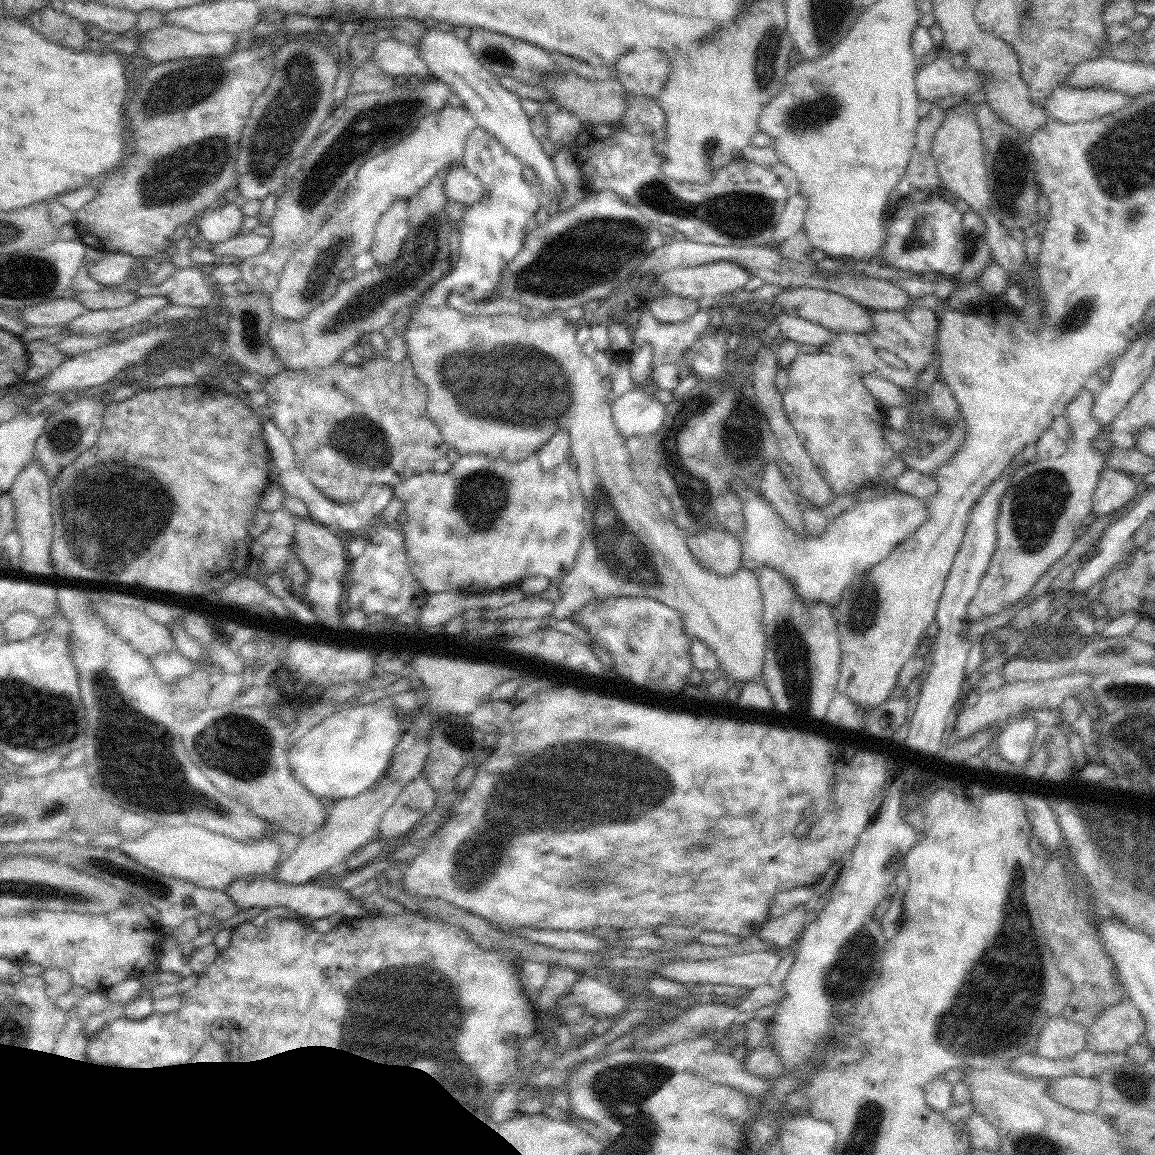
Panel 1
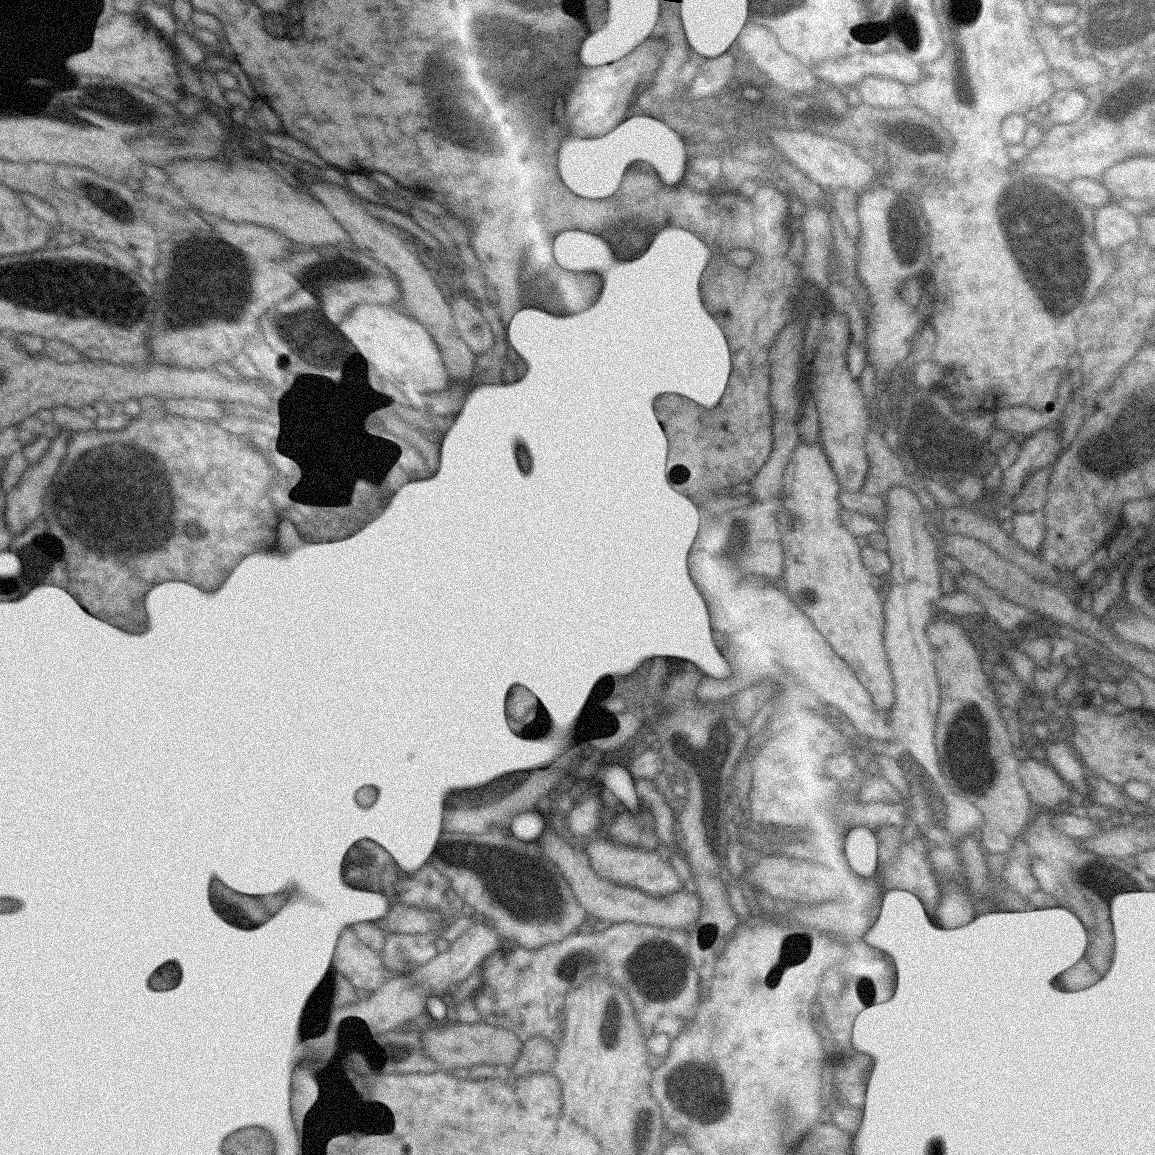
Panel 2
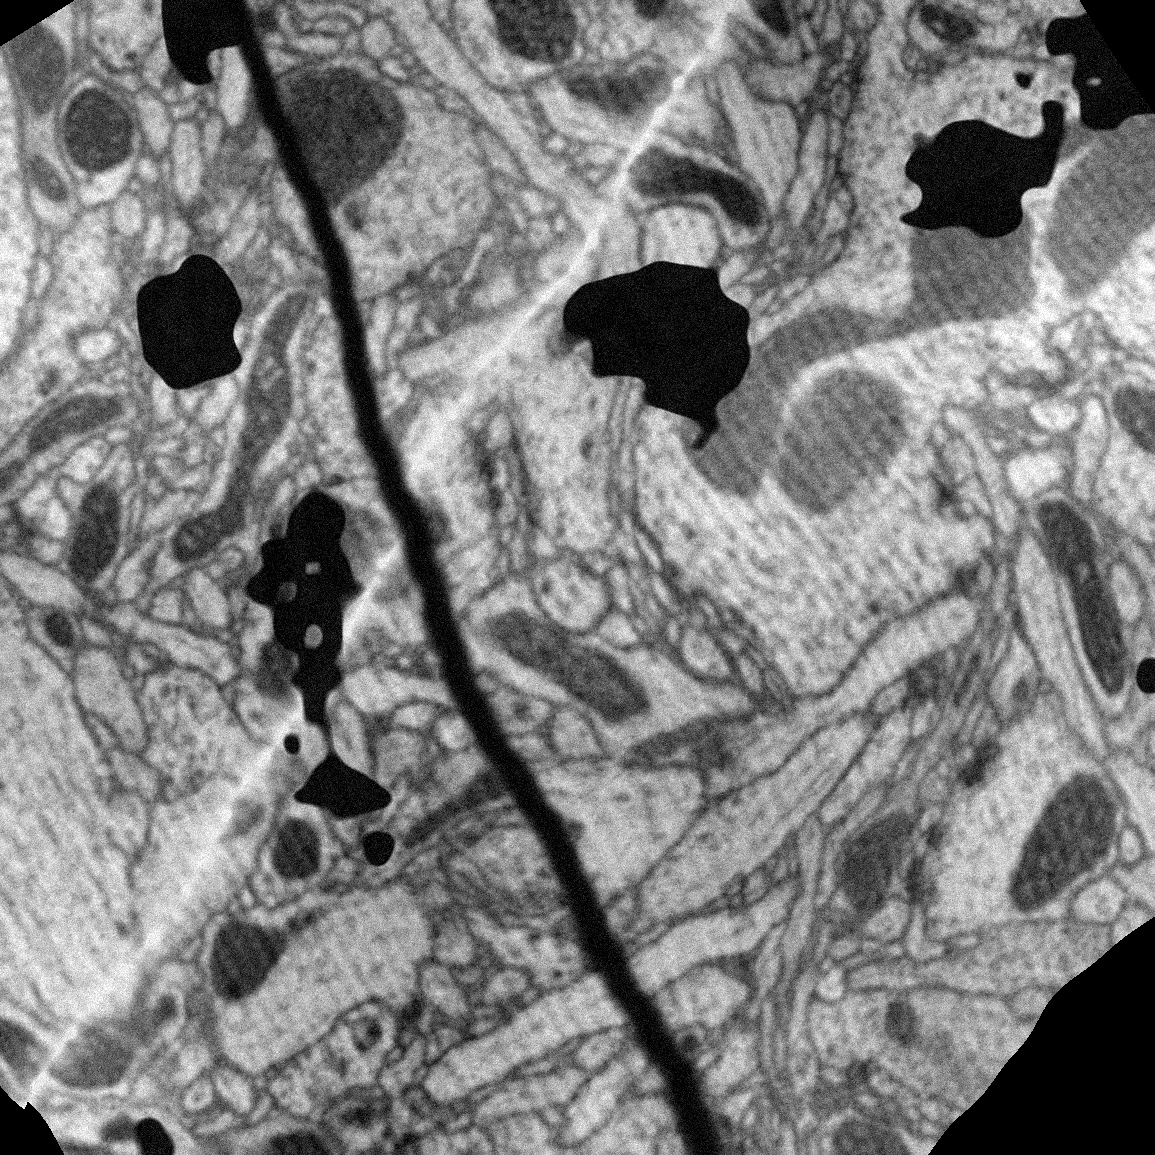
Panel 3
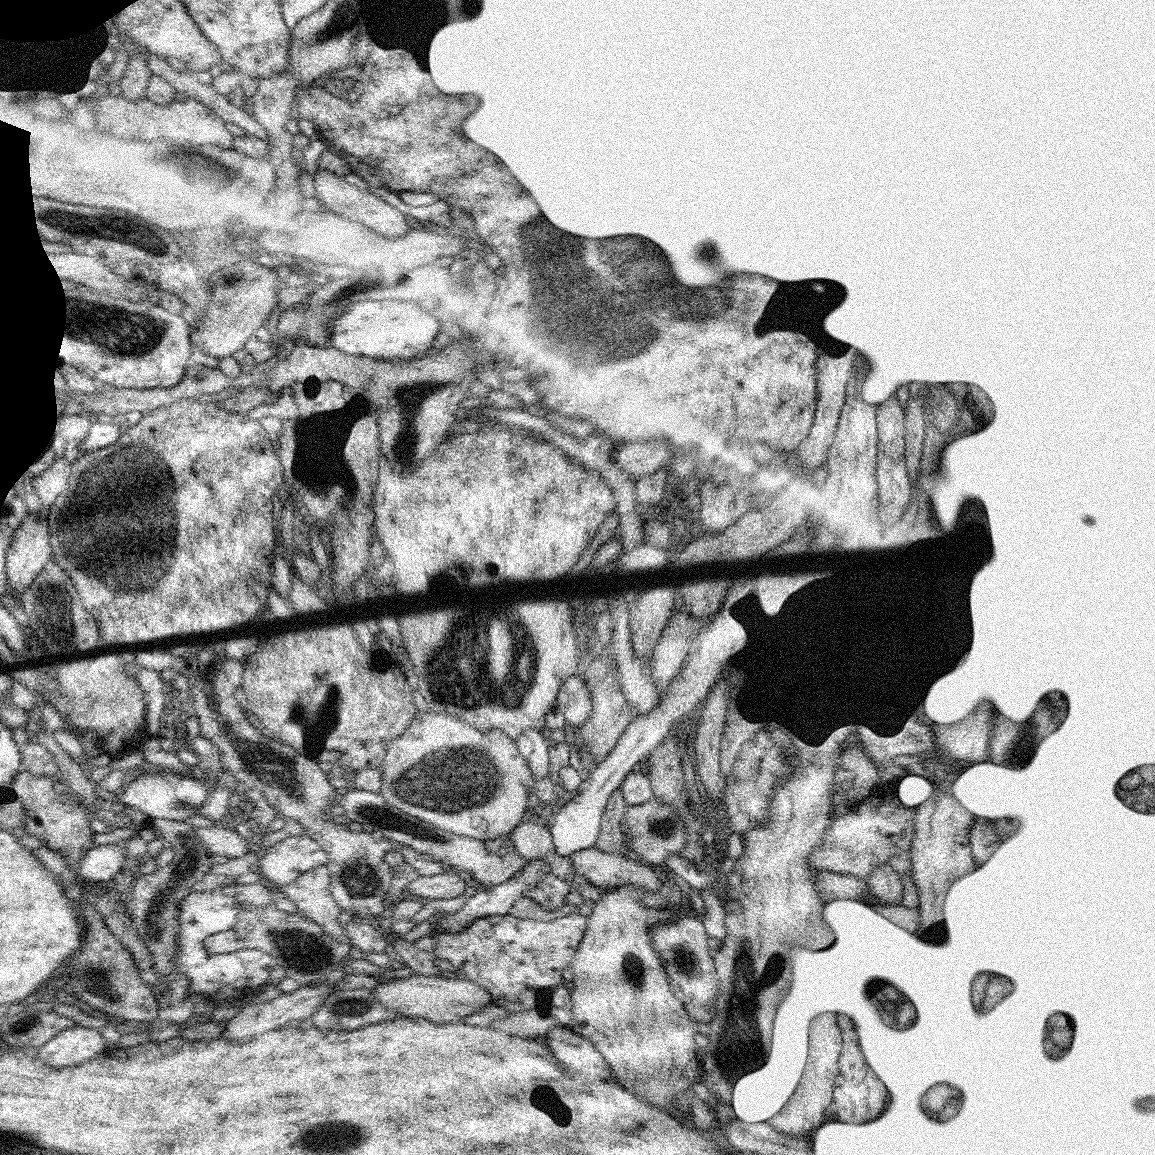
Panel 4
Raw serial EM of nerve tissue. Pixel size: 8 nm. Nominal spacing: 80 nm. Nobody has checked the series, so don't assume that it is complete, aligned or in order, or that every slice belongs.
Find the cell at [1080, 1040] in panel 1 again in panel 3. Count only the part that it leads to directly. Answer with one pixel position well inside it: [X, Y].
[1102, 901]

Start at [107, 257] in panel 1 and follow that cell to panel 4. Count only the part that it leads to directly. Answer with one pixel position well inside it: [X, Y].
[35, 759]

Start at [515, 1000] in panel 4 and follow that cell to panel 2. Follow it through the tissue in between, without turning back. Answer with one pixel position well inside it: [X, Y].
[529, 993]

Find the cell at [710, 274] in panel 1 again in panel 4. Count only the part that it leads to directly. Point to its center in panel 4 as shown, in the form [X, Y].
[598, 869]

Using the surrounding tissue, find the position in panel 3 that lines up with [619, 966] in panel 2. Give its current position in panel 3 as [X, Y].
[275, 803]

